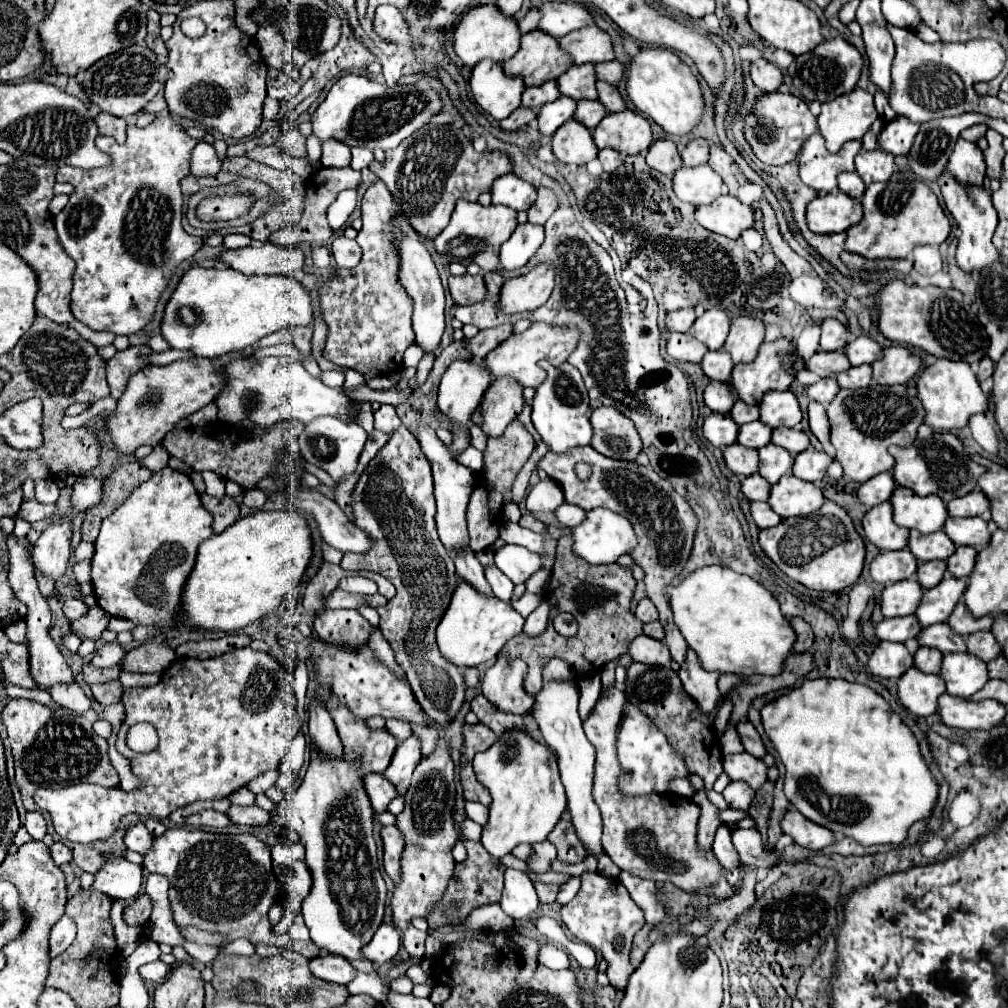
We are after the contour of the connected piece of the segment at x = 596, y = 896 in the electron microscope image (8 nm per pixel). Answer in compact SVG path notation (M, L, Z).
M599 872L581 874L581 890L569 904L563 906L561 918L575 938L601 952L601 956L607 960L607 976L611 986L617 990L625 990L633 972L633 966L629 962L631 942L635 932L643 928L645 918L643 910L637 908L623 884L619 884L619 880L615 878L605 878Z

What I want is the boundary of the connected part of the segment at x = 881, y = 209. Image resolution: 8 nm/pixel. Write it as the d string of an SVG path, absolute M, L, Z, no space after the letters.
M909 170L895 172L887 182L867 186L861 202L863 202L865 216L857 226L851 226L847 230L845 250L851 250L865 258L907 258L915 246L941 244L941 242L945 242L945 238L951 232L951 222L949 222L947 214L943 212L943 208L939 206L937 196L931 192L931 188L921 178L917 178Z

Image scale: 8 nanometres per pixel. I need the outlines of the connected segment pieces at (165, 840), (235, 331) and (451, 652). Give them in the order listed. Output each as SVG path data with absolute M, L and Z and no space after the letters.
M169 828L163 836L153 838L151 850L143 856L143 868L147 872L165 874L169 878L169 902L173 918L179 926L197 926L207 932L219 932L227 936L227 942L237 938L247 938L253 944L265 942L273 946L287 946L291 942L295 950L308 959L318 957L319 948L309 939L307 941L291 941L291 934L277 936L271 932L271 924L267 912L279 894L279 882L271 870L271 852L269 848L251 834L211 834L201 830L185 830L185 828Z
M191 268L181 278L177 290L173 292L161 332L163 338L177 350L191 350L197 356L217 358L227 352L237 352L247 346L253 346L263 336L269 336L281 328L299 328L309 326L313 320L313 300L305 286L295 276L245 276L233 268L217 270L217 268Z
M459 580L449 608L437 626L437 644L441 654L457 666L477 666L497 656L507 640L523 630L525 618L507 600L485 596L469 582Z

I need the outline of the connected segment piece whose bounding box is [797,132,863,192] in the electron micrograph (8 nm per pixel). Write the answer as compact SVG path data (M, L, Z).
M819 132L813 134L797 156L801 180L819 192L833 192L837 188L837 176L841 172L855 172L853 158L861 146L861 140L851 140L843 144L837 154L831 154L825 148L823 136Z

